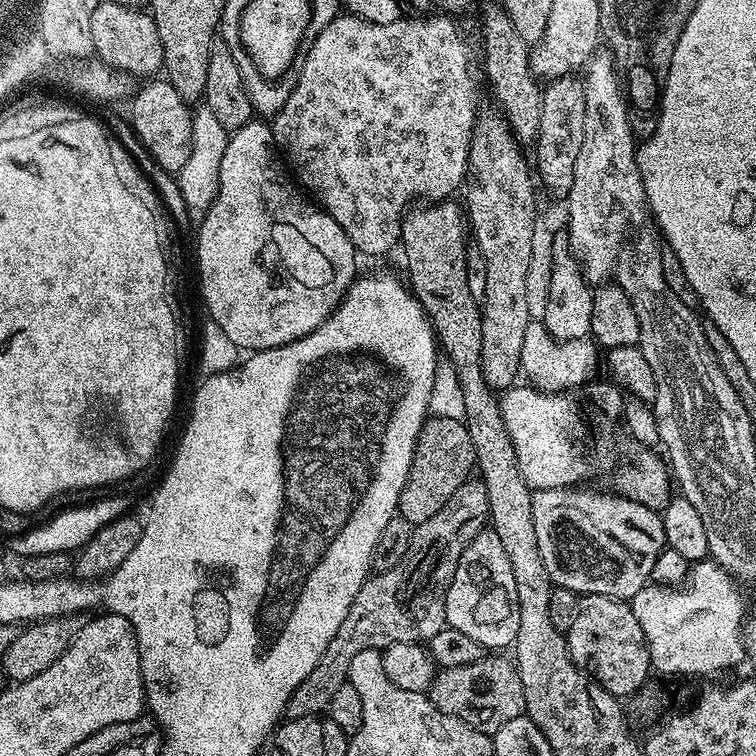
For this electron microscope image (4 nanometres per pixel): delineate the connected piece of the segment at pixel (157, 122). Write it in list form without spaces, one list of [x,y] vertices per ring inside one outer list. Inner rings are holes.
[[[152,78],[135,89],[131,97],[132,116],[130,123],[137,138],[146,150],[162,166],[162,170],[179,174],[186,166],[192,149],[192,114],[189,101],[183,100],[167,78]]]

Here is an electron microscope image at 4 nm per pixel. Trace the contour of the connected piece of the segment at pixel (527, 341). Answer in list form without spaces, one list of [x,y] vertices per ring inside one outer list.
[[[532,320],[524,333],[522,349],[520,350],[521,373],[533,387],[541,392],[560,394],[584,382],[589,383],[598,368],[599,347],[590,338],[574,340],[556,340],[545,330],[543,321]]]

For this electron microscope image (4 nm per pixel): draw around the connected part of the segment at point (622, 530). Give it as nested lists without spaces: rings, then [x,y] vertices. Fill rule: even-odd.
[[[573,486],[571,488],[542,488],[539,489],[532,497],[532,513],[534,514],[534,534],[538,537],[538,550],[542,554],[542,566],[546,566],[546,574],[550,574],[553,585],[565,588],[571,592],[577,594],[583,594],[585,596],[609,596],[615,600],[623,600],[625,602],[631,602],[634,598],[634,594],[638,594],[638,590],[642,590],[647,586],[647,584],[652,580],[652,571],[654,570],[654,562],[658,562],[658,554],[662,554],[666,547],[664,542],[664,517],[661,515],[657,509],[647,508],[642,506],[642,502],[634,502],[633,500],[627,500],[625,496],[619,494],[611,494],[612,496],[607,496],[604,492],[579,492],[581,489],[579,487]]]

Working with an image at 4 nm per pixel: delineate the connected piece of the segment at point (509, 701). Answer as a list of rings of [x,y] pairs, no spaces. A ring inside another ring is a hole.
[[[485,654],[482,659],[470,662],[466,666],[454,666],[437,671],[433,675],[432,686],[426,694],[432,699],[434,706],[442,710],[442,714],[450,714],[474,726],[479,732],[495,734],[502,726],[506,726],[506,722],[510,722],[510,718],[525,715],[526,694],[522,694],[522,678],[518,674],[515,663],[509,657],[508,660],[504,654]]]

